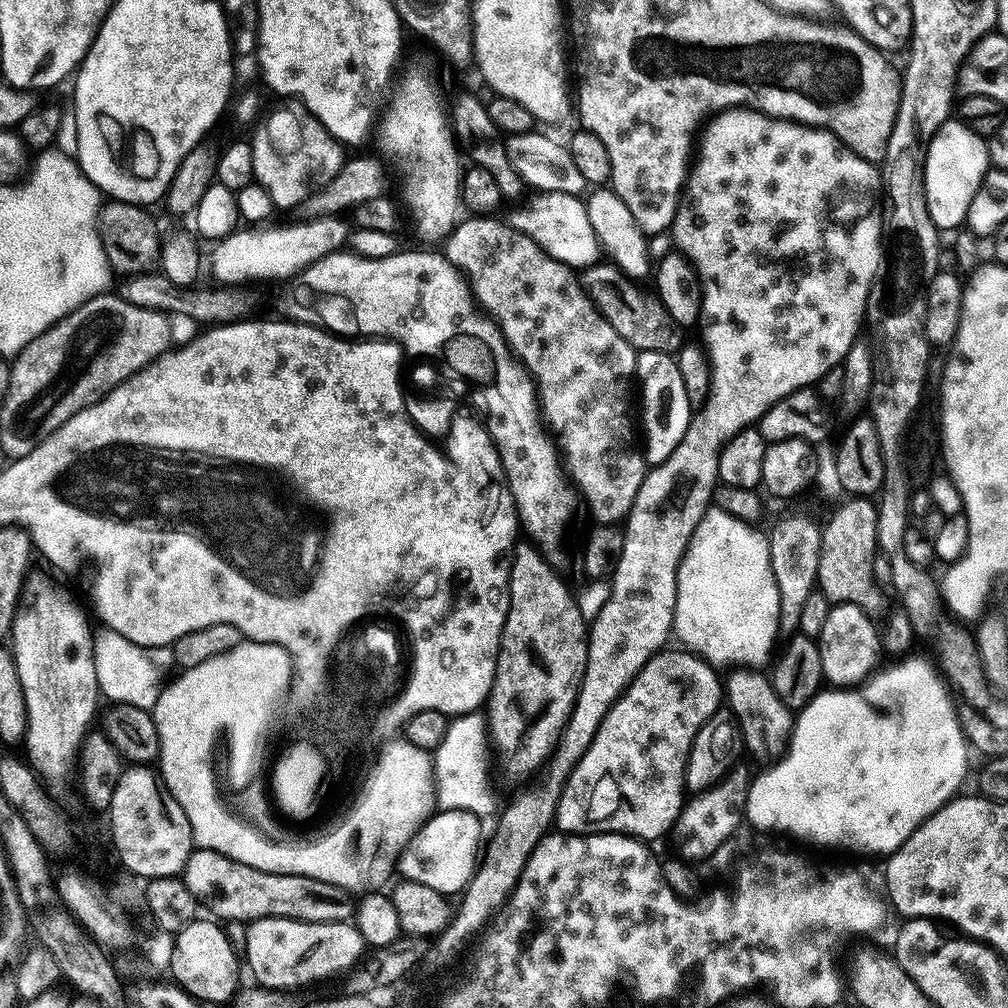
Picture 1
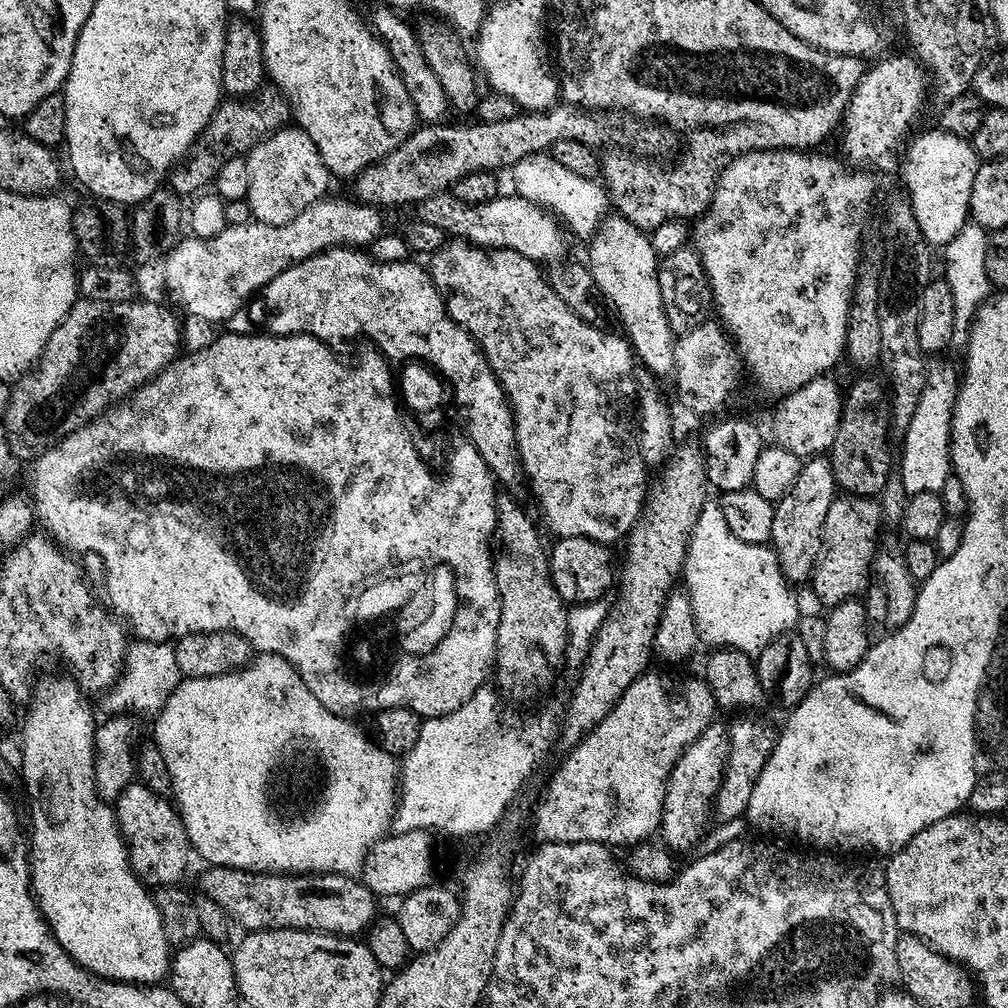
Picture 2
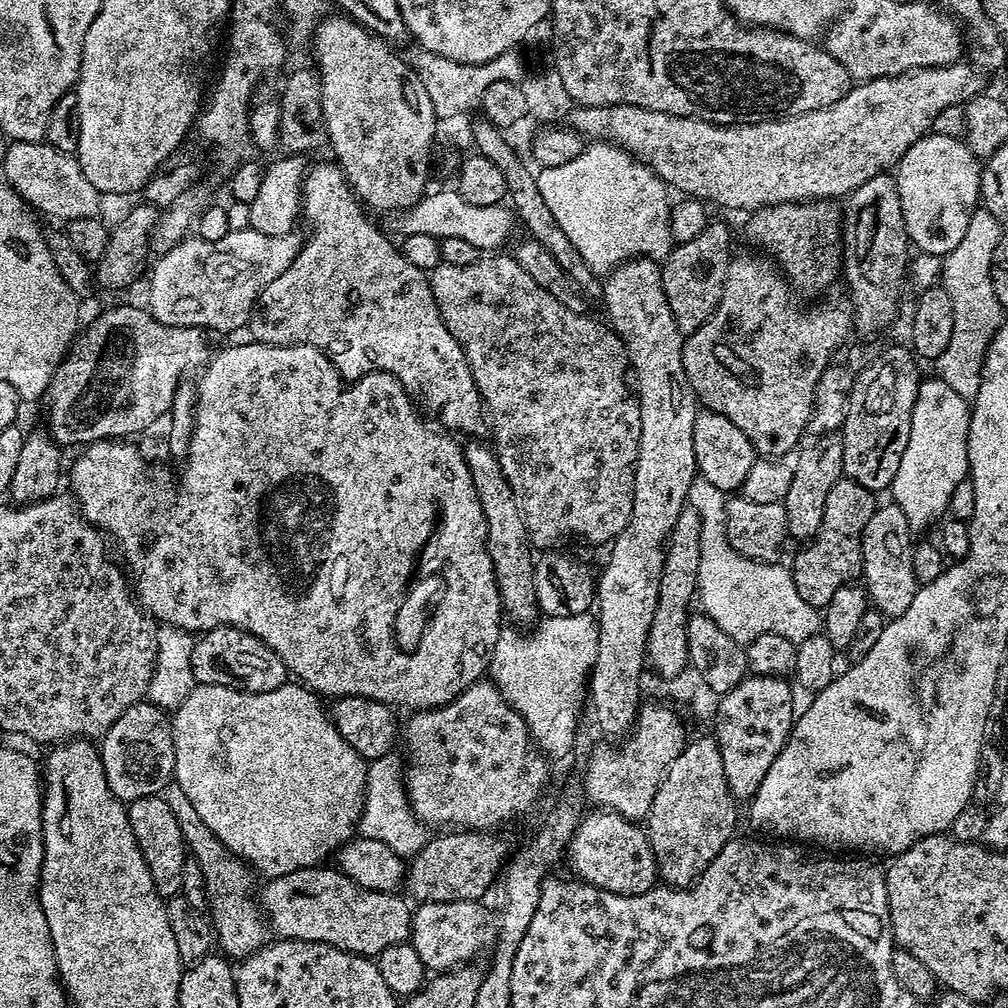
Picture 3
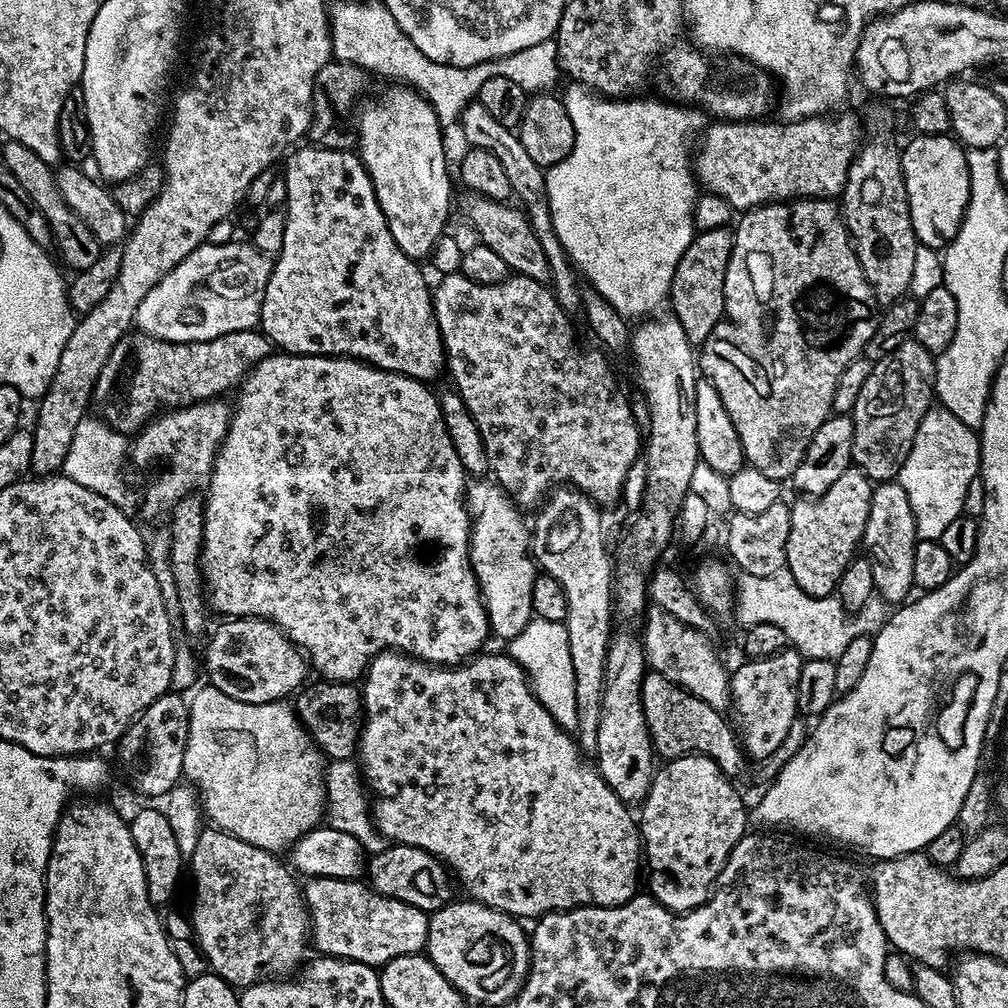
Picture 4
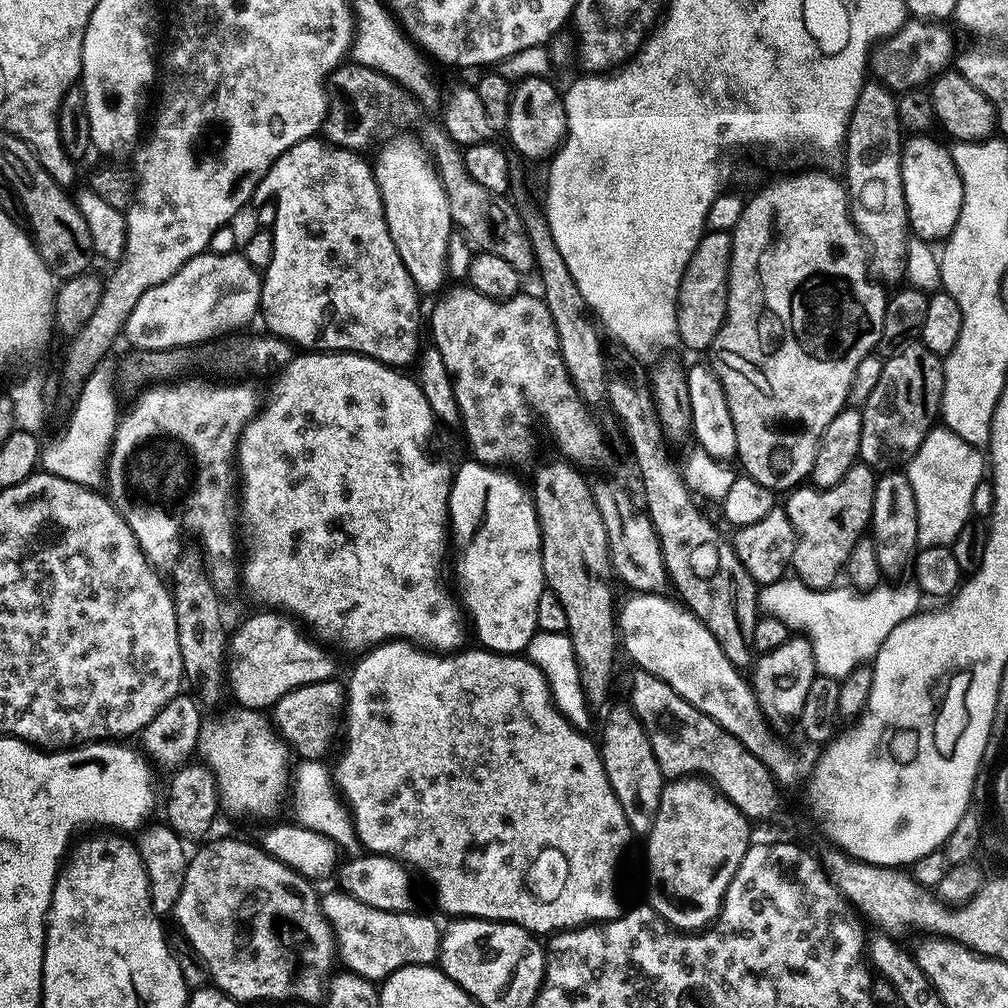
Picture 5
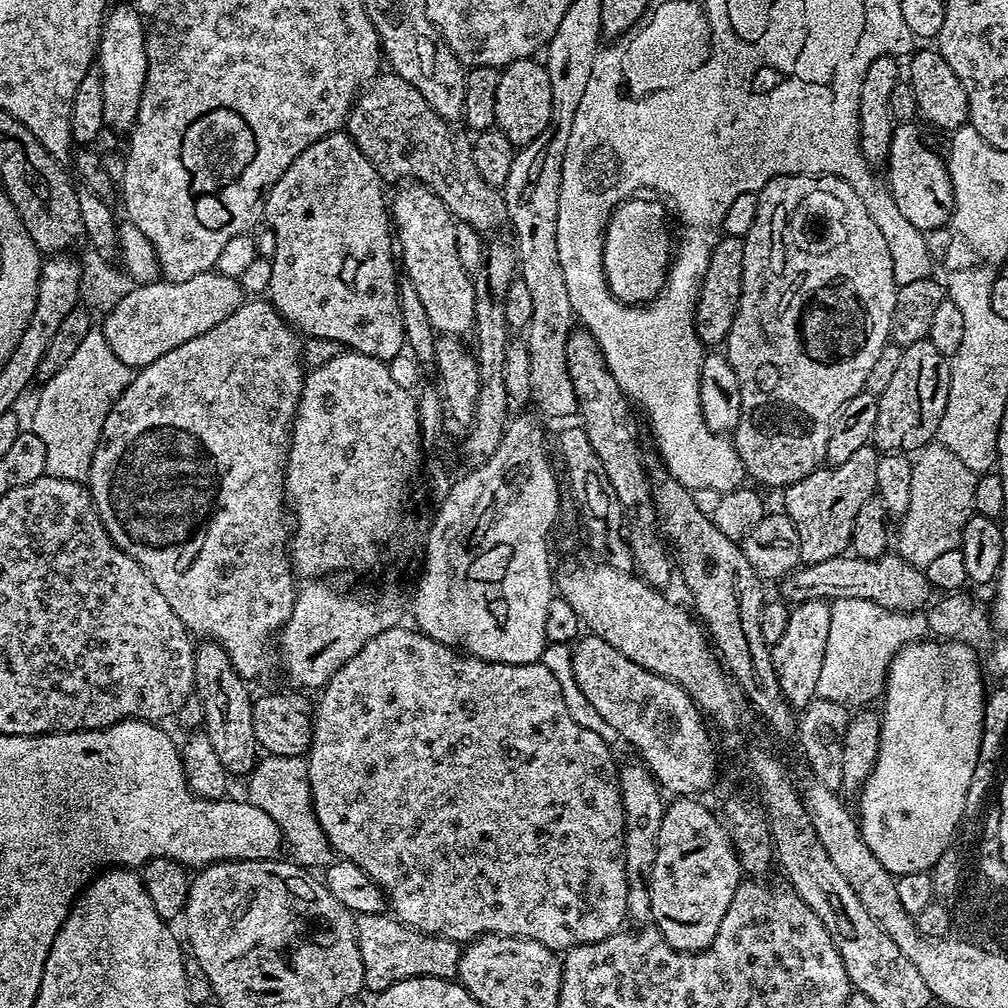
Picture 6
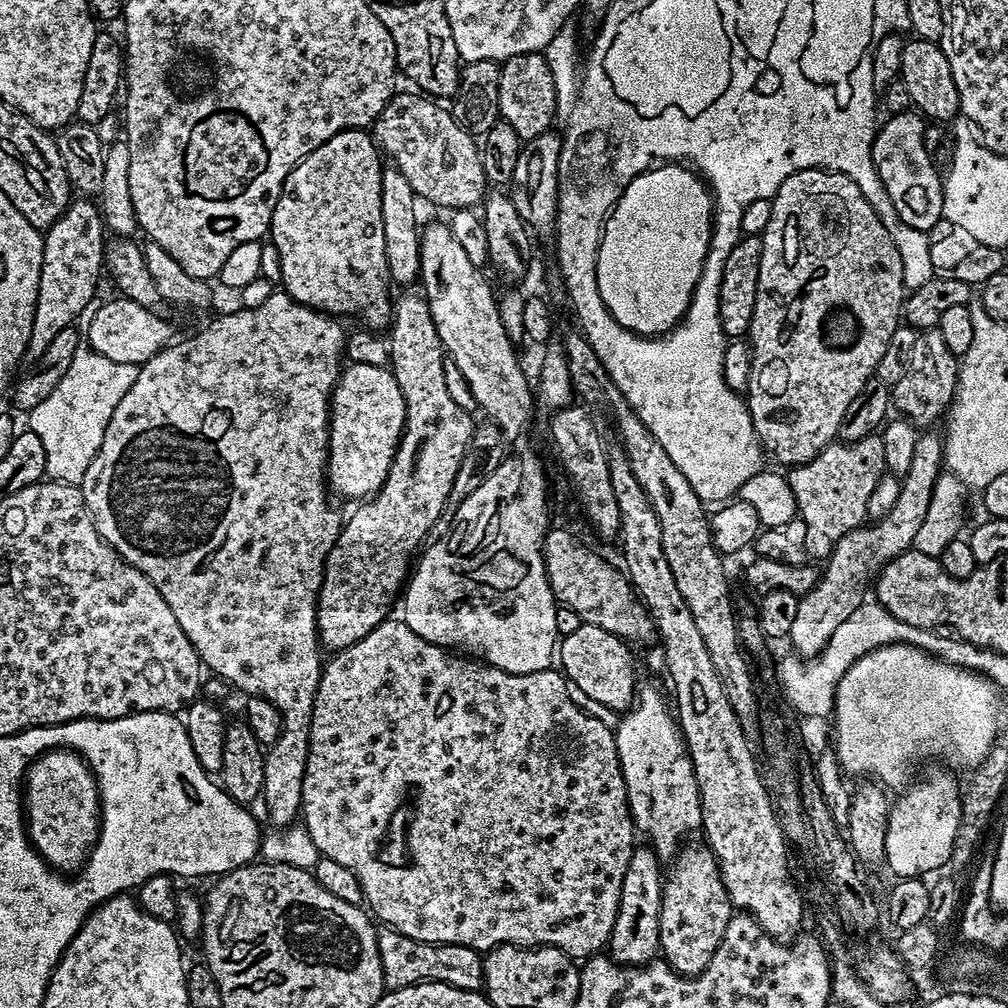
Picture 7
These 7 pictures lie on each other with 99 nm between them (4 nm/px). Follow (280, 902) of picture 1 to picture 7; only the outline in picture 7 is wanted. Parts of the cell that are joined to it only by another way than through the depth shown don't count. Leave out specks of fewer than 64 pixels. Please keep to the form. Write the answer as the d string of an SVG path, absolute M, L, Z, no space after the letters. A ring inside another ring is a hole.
M387 926L377 931L376 941L378 954L382 958L385 989L405 988L415 984L445 984L458 990L480 992L484 987L484 956L470 946L418 942Z

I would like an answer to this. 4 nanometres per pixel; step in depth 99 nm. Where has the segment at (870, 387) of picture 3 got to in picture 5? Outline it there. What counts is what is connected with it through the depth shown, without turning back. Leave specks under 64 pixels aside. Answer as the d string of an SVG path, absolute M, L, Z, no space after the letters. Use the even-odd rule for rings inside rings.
M919 342L905 343L882 366L878 386L860 408L862 442L859 459L873 470L896 470L914 459L929 431L937 423L944 385L944 362Z

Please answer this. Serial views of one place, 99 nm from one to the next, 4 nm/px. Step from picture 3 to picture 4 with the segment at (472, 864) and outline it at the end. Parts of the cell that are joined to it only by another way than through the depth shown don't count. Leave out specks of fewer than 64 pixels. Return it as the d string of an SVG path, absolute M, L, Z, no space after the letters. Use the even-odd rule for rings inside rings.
M392 844L380 852L371 853L366 860L366 880L378 894L394 898L398 902L406 902L429 914L442 907L449 899L449 869L440 857L431 856L426 850L418 850L414 846Z

